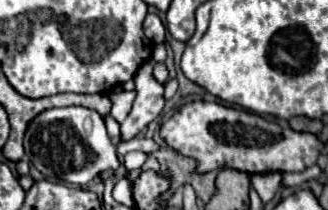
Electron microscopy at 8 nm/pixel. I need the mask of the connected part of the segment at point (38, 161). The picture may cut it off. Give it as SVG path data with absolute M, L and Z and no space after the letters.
M82 106L52 108L38 114L26 130L24 152L30 158L32 166L38 168L48 180L70 182L80 186L94 180L100 172L120 166L116 146L106 134L102 116L96 110Z

